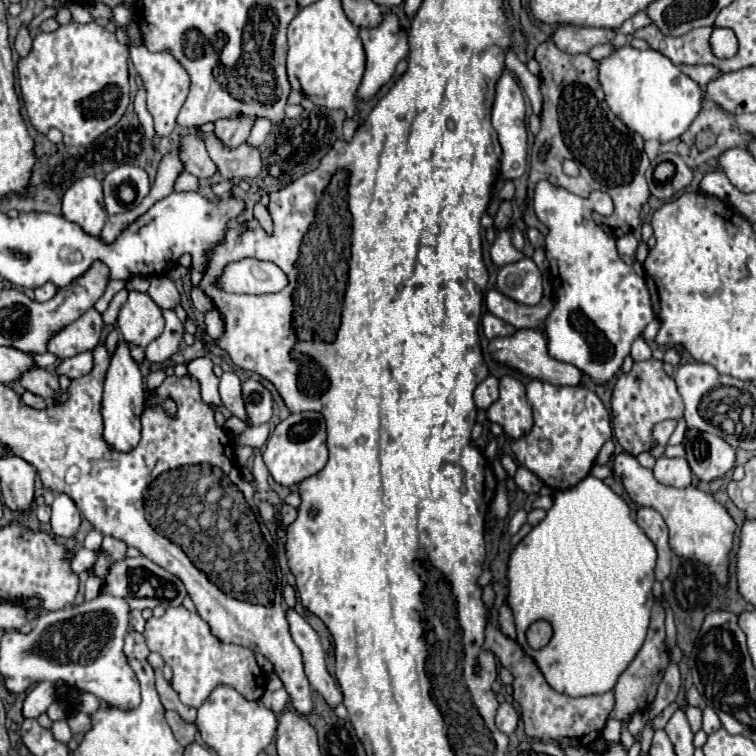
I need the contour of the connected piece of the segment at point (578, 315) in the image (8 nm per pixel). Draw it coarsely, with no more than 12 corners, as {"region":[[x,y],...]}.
{"region":[[548,180],[548,352],[594,382],[656,318],[646,282]]}

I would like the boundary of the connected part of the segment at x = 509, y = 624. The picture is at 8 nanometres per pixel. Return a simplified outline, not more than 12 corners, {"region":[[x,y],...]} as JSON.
{"region":[[506,604],[500,608],[500,630],[516,638],[512,612]]}

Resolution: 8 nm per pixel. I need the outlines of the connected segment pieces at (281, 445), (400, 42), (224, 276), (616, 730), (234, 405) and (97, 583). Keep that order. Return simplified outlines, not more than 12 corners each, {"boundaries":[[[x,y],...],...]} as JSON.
{"boundaries":[[[318,412],[290,414],[270,434],[264,462],[280,486],[328,460]],[[394,12],[360,28],[366,72],[358,96],[368,100],[408,56],[406,30]],[[230,262],[216,278],[220,290],[270,294],[288,278],[276,264]],[[608,719],[603,738],[612,743],[621,739],[622,723]],[[220,378],[220,400],[238,418],[246,418],[240,378]],[[90,576],[86,582],[86,600],[102,592],[102,580]]]}

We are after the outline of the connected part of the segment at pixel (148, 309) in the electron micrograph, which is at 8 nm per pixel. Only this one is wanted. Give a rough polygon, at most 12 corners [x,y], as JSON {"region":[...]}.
{"region":[[130,292],[118,314],[126,344],[146,348],[164,332],[162,310]]}

